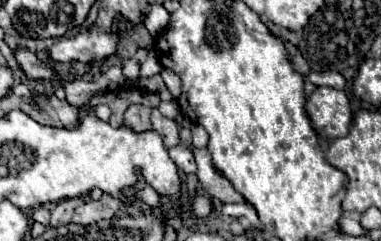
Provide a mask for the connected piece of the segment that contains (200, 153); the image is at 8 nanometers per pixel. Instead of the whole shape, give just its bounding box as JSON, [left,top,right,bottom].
[192,147,244,203]

